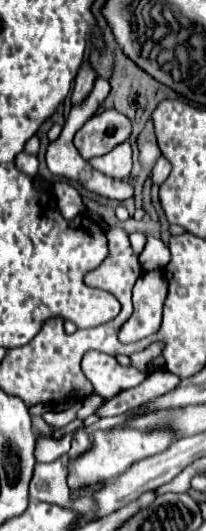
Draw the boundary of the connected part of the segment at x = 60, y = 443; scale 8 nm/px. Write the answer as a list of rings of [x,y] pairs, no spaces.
[[[77,430],[68,433],[61,440],[53,440],[50,437],[41,436],[36,440],[35,458],[37,462],[49,463],[67,454],[71,448],[73,434]]]

